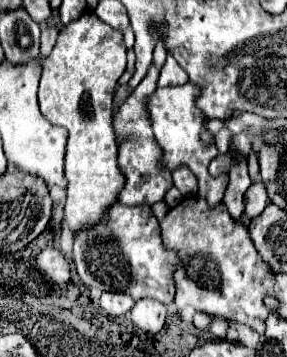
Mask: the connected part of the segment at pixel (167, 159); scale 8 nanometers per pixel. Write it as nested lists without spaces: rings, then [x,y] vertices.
[[[183,84],[175,88],[157,88],[149,98],[147,98],[147,112],[151,116],[153,124],[153,134],[163,150],[161,164],[169,172],[173,172],[179,166],[187,166],[199,180],[199,196],[203,196],[209,204],[209,208],[215,208],[223,202],[223,194],[229,182],[229,176],[211,176],[207,166],[217,154],[217,146],[205,144],[201,140],[201,132],[207,128],[207,116],[195,106],[195,100],[199,96],[199,86],[197,84]]]

